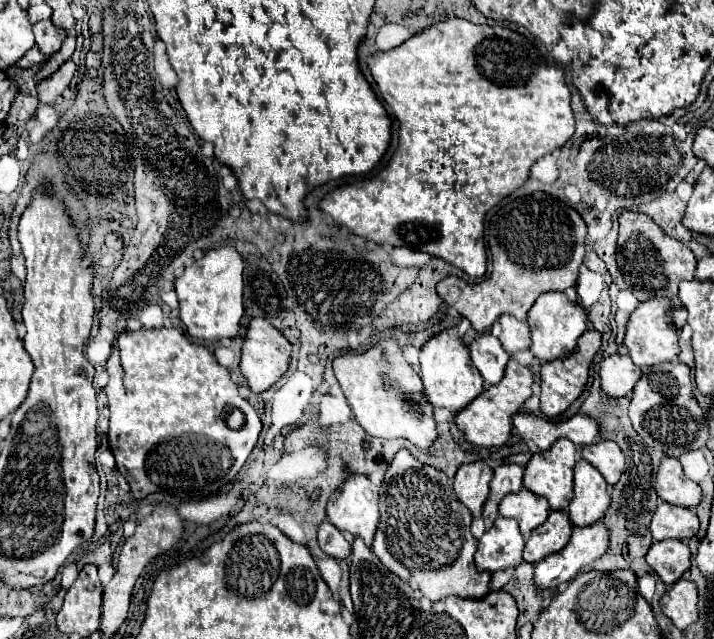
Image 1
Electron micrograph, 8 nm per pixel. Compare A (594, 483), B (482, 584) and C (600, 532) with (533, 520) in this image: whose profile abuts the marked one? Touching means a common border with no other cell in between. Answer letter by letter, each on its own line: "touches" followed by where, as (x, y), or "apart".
A: apart
B: apart
C: apart

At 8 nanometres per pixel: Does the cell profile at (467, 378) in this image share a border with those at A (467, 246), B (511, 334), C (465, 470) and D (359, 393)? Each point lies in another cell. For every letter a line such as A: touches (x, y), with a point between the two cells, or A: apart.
A: apart
B: apart
C: apart
D: touches (423, 390)

